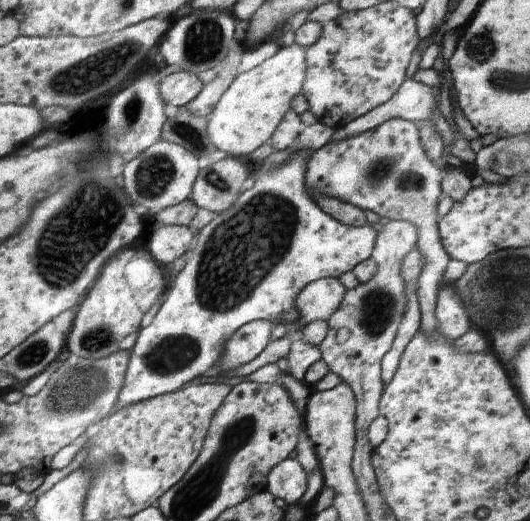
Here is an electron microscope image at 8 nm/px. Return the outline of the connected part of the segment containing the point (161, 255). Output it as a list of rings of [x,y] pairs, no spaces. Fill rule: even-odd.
[[[164,225],[156,231],[149,231],[147,239],[149,252],[162,267],[181,258],[189,245],[195,242],[189,227],[177,225]]]

